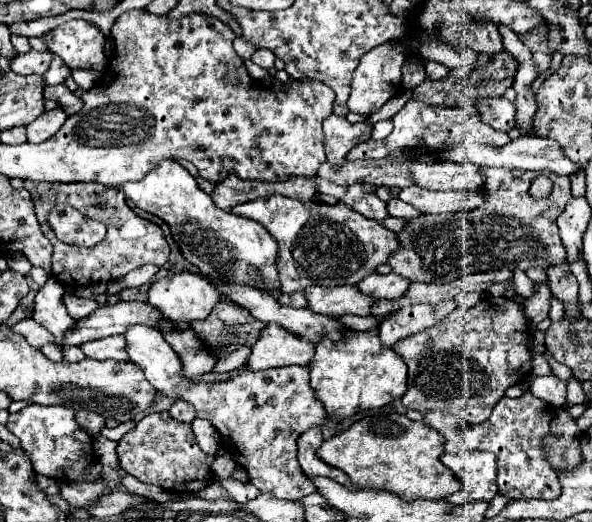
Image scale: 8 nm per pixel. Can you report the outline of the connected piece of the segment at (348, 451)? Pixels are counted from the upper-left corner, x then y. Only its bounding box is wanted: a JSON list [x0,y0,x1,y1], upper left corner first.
[316,413,460,501]

